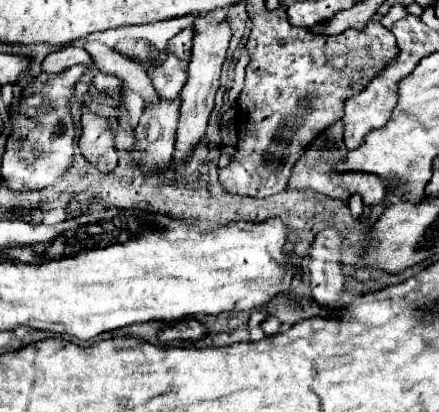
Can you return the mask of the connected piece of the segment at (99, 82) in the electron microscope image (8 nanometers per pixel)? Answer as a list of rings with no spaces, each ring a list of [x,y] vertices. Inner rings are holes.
[[[98,69],[94,71],[92,85],[94,85],[96,89],[100,89],[100,91],[106,91],[106,93],[112,95],[114,99],[118,99],[118,95],[120,95],[120,81],[118,81],[118,77],[106,75],[106,73],[98,71]]]

